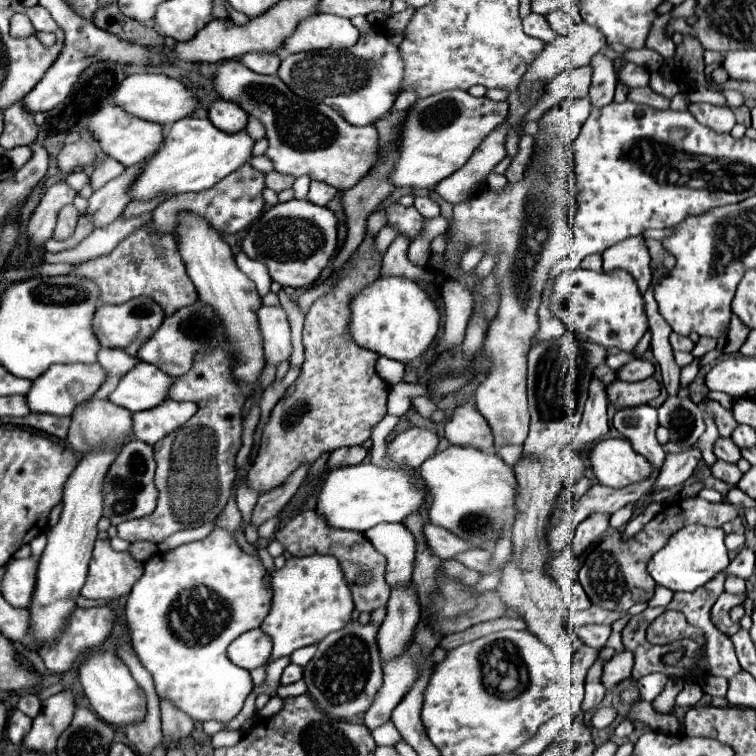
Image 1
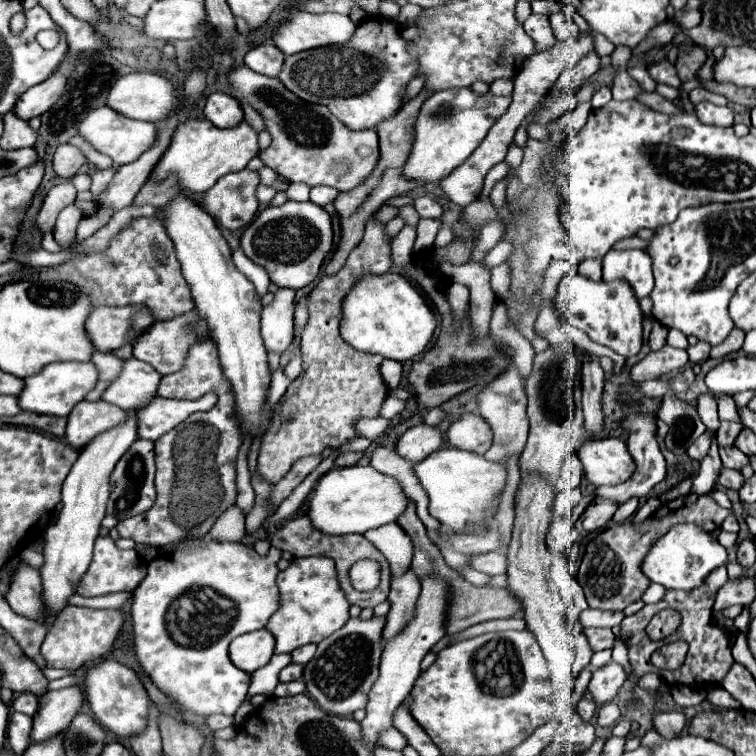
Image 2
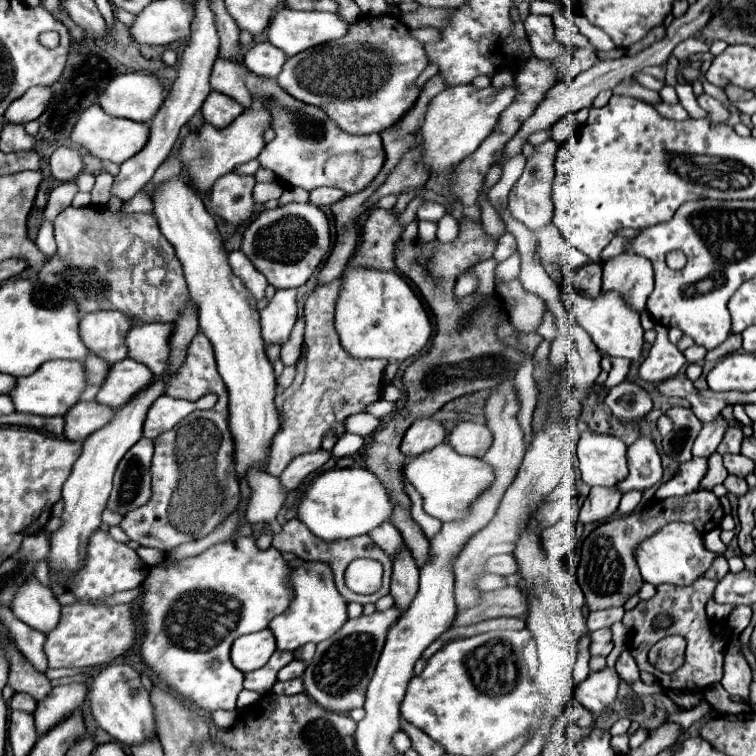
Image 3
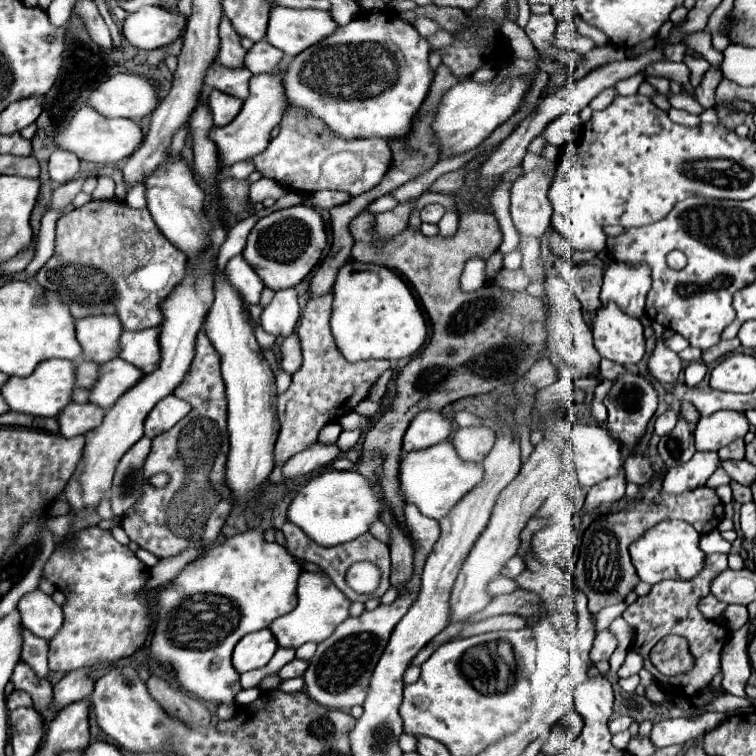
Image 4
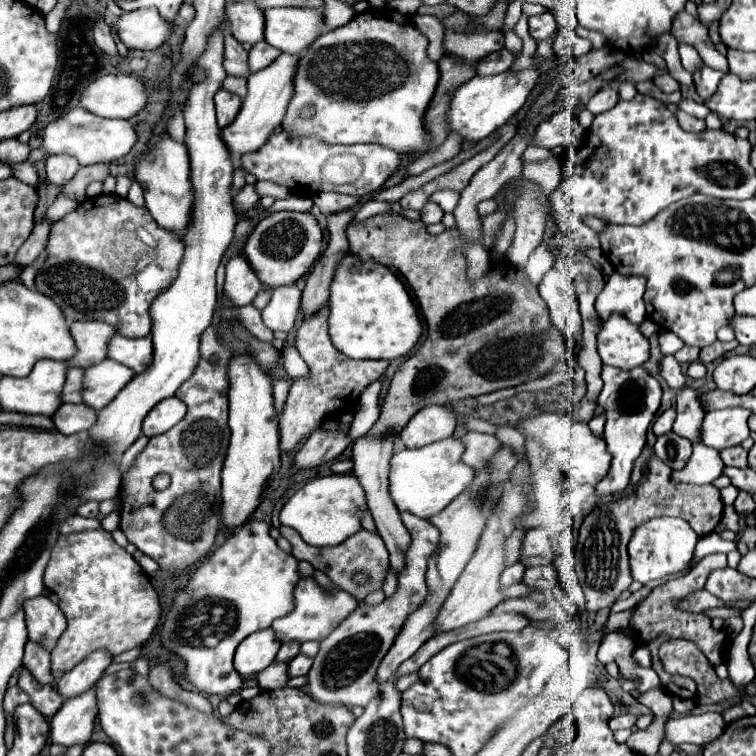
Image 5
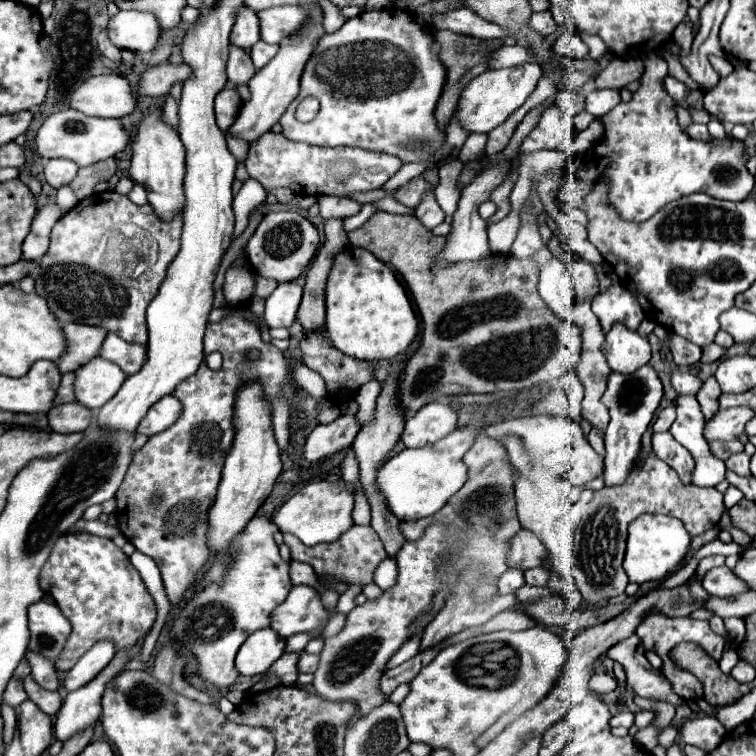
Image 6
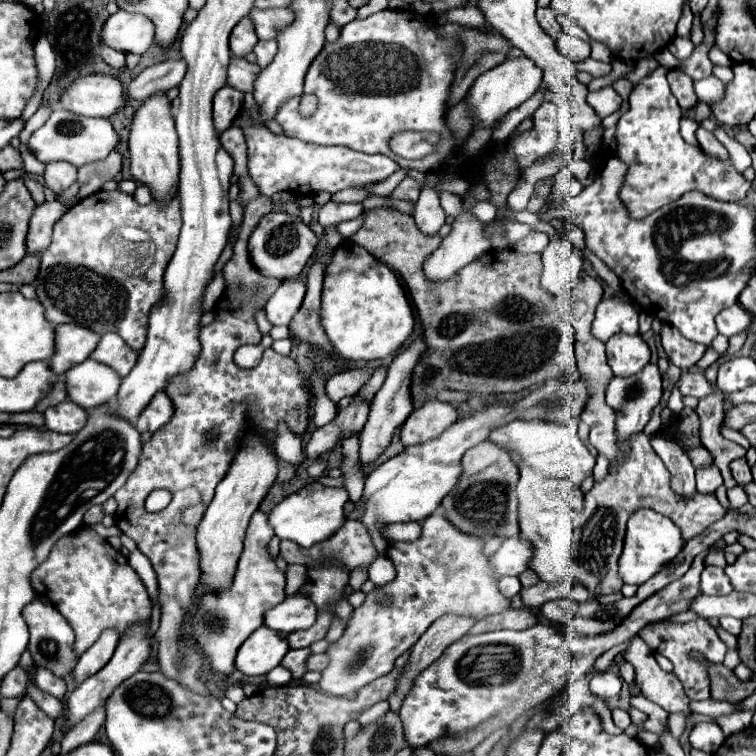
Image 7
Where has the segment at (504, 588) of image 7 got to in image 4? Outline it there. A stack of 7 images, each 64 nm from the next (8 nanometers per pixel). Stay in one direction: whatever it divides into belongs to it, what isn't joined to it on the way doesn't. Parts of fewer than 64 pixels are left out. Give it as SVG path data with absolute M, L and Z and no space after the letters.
M512 556L512 558L504 564L504 568L502 568L500 574L504 574L506 578L514 578L514 576L518 576L522 570L524 570L524 560L522 560L520 556Z

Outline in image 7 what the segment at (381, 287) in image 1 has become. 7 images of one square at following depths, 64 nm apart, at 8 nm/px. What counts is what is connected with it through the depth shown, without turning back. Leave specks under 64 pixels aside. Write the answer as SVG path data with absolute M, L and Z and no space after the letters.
M350 240L336 248L322 290L322 326L346 360L368 362L394 356L414 332L414 314L396 274Z

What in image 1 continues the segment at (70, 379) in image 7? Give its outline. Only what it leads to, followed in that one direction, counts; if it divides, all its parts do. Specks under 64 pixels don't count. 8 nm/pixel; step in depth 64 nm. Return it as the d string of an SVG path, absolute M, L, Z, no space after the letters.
M138 364L132 372L120 380L116 390L110 394L110 400L118 406L158 406L168 398L168 390L174 378L162 372L154 364Z

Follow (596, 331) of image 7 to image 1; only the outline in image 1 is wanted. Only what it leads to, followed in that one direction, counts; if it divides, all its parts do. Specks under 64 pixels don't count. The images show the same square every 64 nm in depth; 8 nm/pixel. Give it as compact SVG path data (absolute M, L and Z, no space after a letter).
M642 234L616 242L612 248L608 248L602 254L602 258L604 258L604 270L624 268L634 276L642 292L648 290L652 282L652 268L650 268L650 254L646 248L646 240Z

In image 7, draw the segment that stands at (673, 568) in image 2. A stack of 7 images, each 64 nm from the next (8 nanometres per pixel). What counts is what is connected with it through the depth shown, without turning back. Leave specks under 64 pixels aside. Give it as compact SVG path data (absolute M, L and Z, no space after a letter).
M642 508L638 512L634 512L628 520L628 530L626 530L626 544L624 544L624 552L620 556L620 576L626 584L644 584L648 578L652 578L654 574L658 574L668 562L672 562L680 550L684 548L684 538L680 528L668 518L662 516L654 510Z

